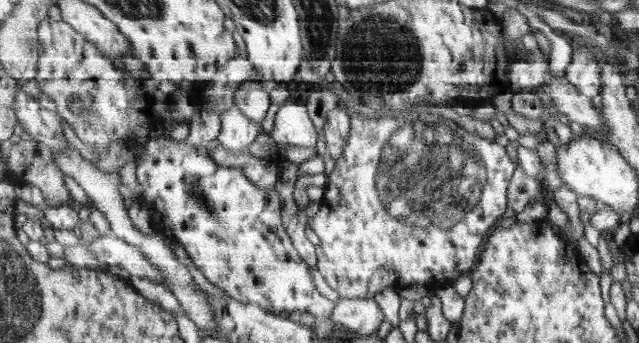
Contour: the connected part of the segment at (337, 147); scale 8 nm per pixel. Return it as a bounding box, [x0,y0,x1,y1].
[324,106,352,162]

